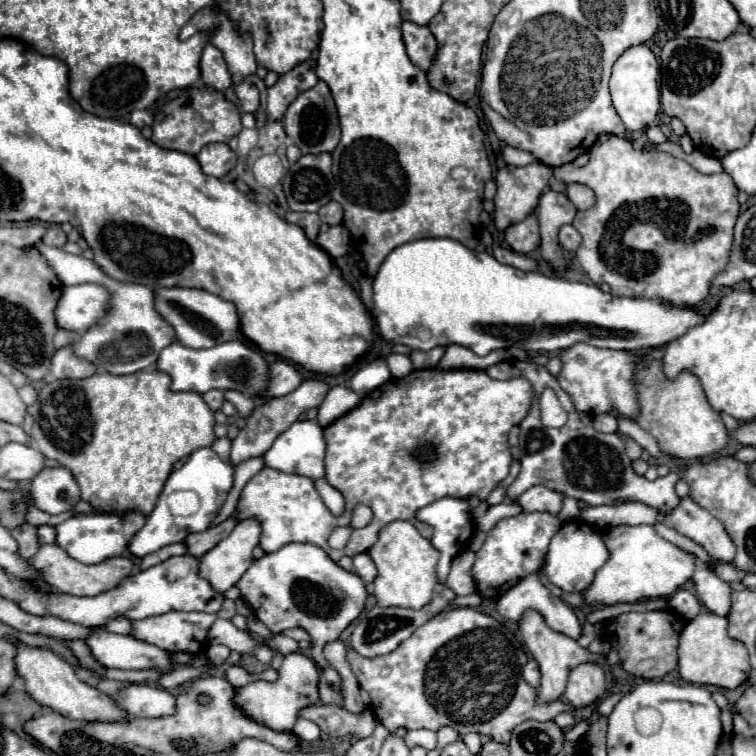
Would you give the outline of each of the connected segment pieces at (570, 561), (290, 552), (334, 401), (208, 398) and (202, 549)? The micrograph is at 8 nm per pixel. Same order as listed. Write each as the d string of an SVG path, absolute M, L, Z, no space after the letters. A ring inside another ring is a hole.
M568 521L560 527L560 531L552 537L546 557L544 557L544 565L542 565L542 573L546 573L548 581L556 587L560 587L562 591L584 591L592 579L592 575L598 571L598 567L602 567L602 563L606 563L608 559L608 551L606 545L602 543L600 535L586 523L580 521ZM576 575L588 575L588 579L582 577L580 583L576 583Z
M288 543L278 551L264 553L260 559L252 561L236 587L240 589L242 599L250 603L254 615L272 633L302 627L320 649L328 641L338 639L364 611L368 595L364 581L356 573L340 569L326 551L310 543Z
M336 385L326 393L322 405L318 407L318 423L326 427L334 419L342 417L346 411L354 409L358 403L360 403L360 397L354 391L350 391L344 385Z
M220 389L206 391L206 393L202 395L202 399L206 401L206 405L208 405L212 411L220 409L220 407L222 407L222 403L224 403L224 395L222 395L222 391L220 391Z
M234 515L228 519L228 521L224 521L224 523L220 523L218 527L210 527L210 529L206 529L206 531L202 531L202 533L194 533L194 535L188 535L186 537L186 547L188 547L188 553L192 555L192 557L202 557L206 551L210 551L218 541L222 541L224 537L228 537L230 533L232 533L232 529L234 529Z

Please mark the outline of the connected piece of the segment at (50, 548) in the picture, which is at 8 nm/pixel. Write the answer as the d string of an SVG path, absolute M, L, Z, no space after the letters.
M42 545L28 563L40 573L40 579L46 585L68 595L98 595L110 587L116 587L124 577L130 575L134 567L130 557L110 557L96 565L84 565L84 563L78 563L76 559L70 559L58 545Z

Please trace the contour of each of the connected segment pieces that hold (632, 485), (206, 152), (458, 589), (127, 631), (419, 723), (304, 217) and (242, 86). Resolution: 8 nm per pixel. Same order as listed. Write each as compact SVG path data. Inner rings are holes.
M502 361L496 365L490 365L486 373L494 379L512 379L512 377L526 377L530 383L534 383L536 397L546 389L554 389L558 399L568 411L568 423L560 429L550 429L540 423L540 407L534 399L532 409L528 417L520 423L520 451L522 451L522 469L518 479L508 487L506 497L512 501L518 499L526 489L534 485L546 485L548 489L554 489L566 497L572 497L576 501L584 501L590 507L598 505L616 505L616 503L628 503L628 501L640 501L644 505L654 507L660 513L670 513L678 503L680 497L674 491L676 481L680 479L676 473L668 473L666 477L658 477L656 481L646 481L644 477L638 477L632 471L632 463L626 457L626 451L620 453L620 437L618 435L604 435L592 429L592 415L574 411L574 405L570 397L558 387L556 377L552 377L546 367L528 363L528 361Z
M210 143L196 155L202 171L212 177L224 177L236 165L236 153L226 143Z
M462 551L452 561L452 571L446 579L446 587L452 589L456 595L470 595L476 591L470 569L474 565L474 551Z
M112 619L102 629L112 631L112 633L120 633L120 635L132 635L132 625L128 619Z
M456 607L434 615L430 621L418 627L412 637L402 641L390 655L368 659L364 665L358 665L358 655L354 655L354 651L348 651L348 661L358 683L370 693L370 709L374 717L390 731L398 727L436 729L434 725L438 723L438 727L450 725L462 737L466 733L480 733L490 735L494 741L508 743L518 723L524 723L528 719L552 721L562 711L570 711L572 715L576 715L576 709L564 701L554 701L552 707L538 707L534 703L534 689L522 677L522 667L526 665L528 657L520 641L494 617L472 607Z
M288 211L286 213L286 221L302 227L304 233L308 235L308 239L312 239L312 241L316 239L318 229L320 229L320 217L316 213L296 213L296 211Z
M240 81L240 83L234 83L234 91L236 91L236 97L240 99L240 109L254 115L258 109L258 89L252 83Z

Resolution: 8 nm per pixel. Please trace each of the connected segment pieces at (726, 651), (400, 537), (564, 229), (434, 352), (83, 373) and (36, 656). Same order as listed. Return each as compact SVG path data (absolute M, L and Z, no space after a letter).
M704 611L696 615L692 621L688 621L684 631L680 633L680 647L678 647L680 657L678 671L684 681L696 685L714 685L722 689L736 689L748 679L750 673L748 651L742 643L728 637L726 627L728 627L726 617L714 615L710 611Z
M390 521L378 533L378 541L368 549L368 555L376 563L378 575L374 581L374 597L380 607L410 607L420 609L432 599L436 581L438 551L428 539L424 539L410 521Z
M562 225L560 231L558 231L558 241L560 241L560 245L564 249L576 251L578 245L580 245L580 235L578 235L578 231L572 225Z
M434 347L430 351L412 351L410 359L412 359L416 369L432 369L432 367L438 365L438 361L442 359L444 351L446 351L444 347Z
M70 345L58 349L50 363L50 375L54 379L88 379L94 373L96 367L84 359L78 359Z
M14 641L14 645L16 645L16 657L14 657L16 671L24 679L26 693L30 693L32 699L36 699L40 705L46 705L70 719L82 719L82 721L122 721L128 717L124 711L118 711L118 707L114 707L112 697L80 681L74 667L54 651L42 647L30 647L22 641Z

